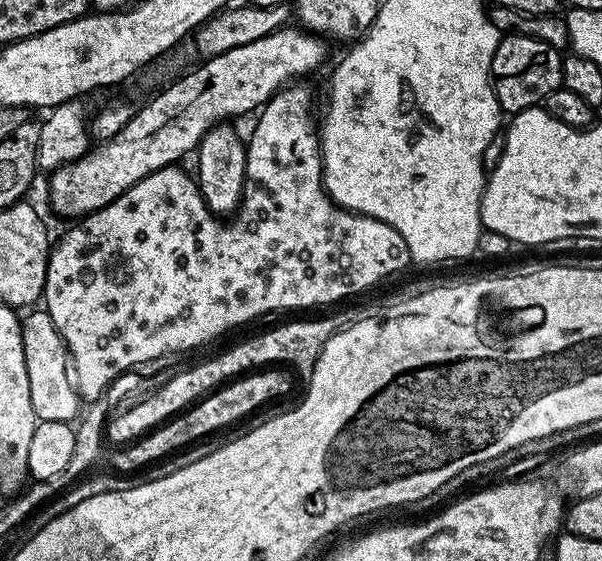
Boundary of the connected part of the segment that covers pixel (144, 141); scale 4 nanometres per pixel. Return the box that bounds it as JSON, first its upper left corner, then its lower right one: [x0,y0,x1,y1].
[48,27,326,219]

